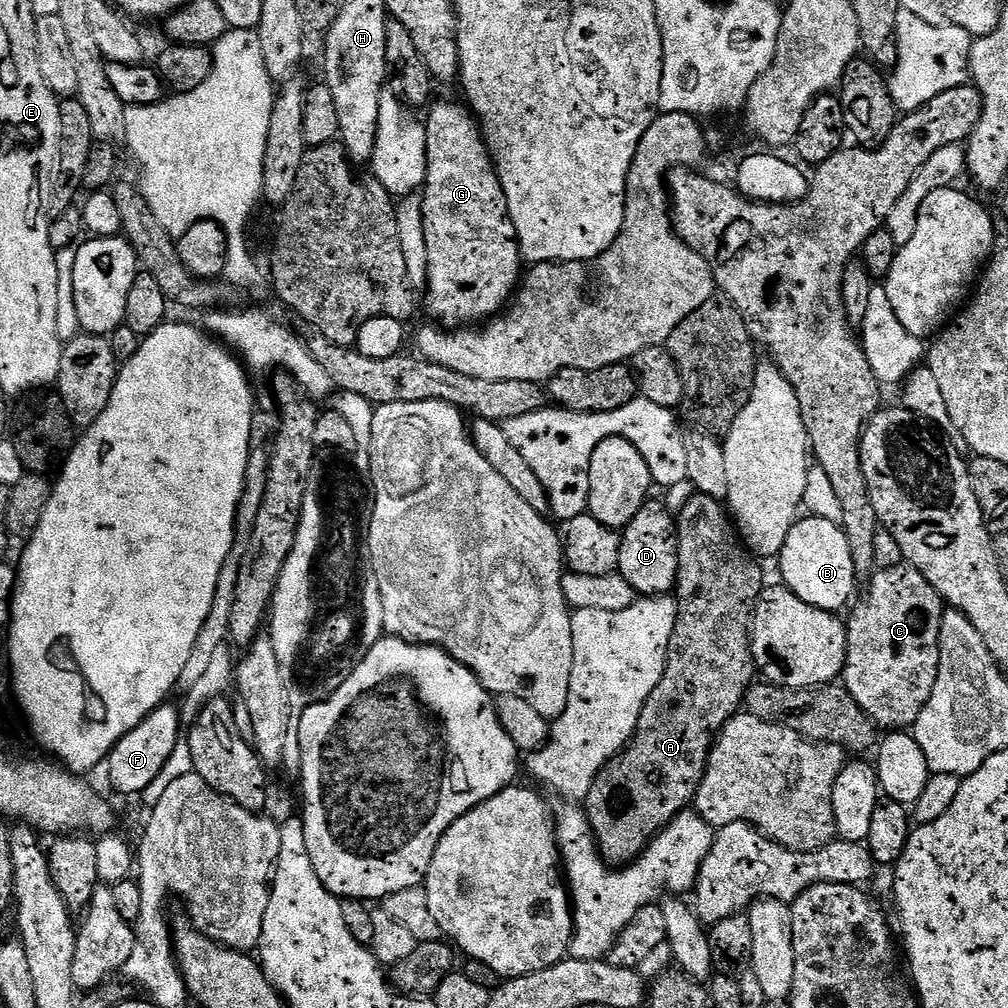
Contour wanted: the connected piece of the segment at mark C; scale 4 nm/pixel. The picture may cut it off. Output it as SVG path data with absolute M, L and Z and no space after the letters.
M907 562L896 568L879 569L872 578L868 593L855 601L856 609L846 620L848 657L842 687L862 706L877 729L908 730L915 725L926 702L930 702L934 690L946 605L938 590Z

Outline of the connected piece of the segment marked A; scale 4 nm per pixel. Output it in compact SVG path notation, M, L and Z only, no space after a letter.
M692 494L680 512L678 508L676 533L680 543L674 589L676 625L664 673L642 706L631 740L594 778L590 794L582 802L596 846L609 866L633 864L648 843L695 801L717 736L744 708L748 689L758 676L752 661L752 614L756 599L766 587L761 561L744 547L727 507L709 496Z

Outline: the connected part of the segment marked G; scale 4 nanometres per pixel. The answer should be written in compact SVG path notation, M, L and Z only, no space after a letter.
M438 100L427 109L428 120L424 124L428 151L428 169L422 187L429 262L426 293L428 312L436 319L433 321L439 322L445 329L460 330L495 317L513 299L522 280L522 257L514 222L508 213L506 194L492 164L484 135L480 133L480 125L463 103Z

